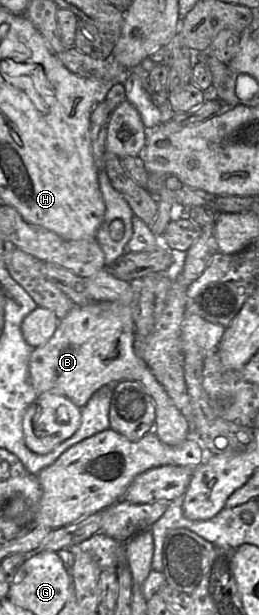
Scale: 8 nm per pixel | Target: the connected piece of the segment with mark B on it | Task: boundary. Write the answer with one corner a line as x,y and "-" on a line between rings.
99,301
84,307
73,306
66,317
59,321
49,341
32,350
28,375
38,395
61,395
79,408
83,408
91,396
105,385
113,385
123,380
138,381
155,403
153,431
163,443
170,446
179,445
187,439
190,432
190,421
175,407
164,388
138,356
130,305

